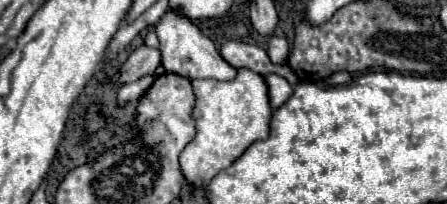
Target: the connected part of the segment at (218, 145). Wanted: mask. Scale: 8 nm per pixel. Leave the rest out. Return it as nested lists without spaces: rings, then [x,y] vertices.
[[[246,68],[238,70],[232,82],[220,80],[192,80],[192,90],[196,96],[194,120],[196,138],[180,154],[180,170],[192,188],[206,186],[220,170],[228,168],[242,152],[256,140],[264,140],[270,134],[272,108],[268,100],[268,88],[260,74]]]

